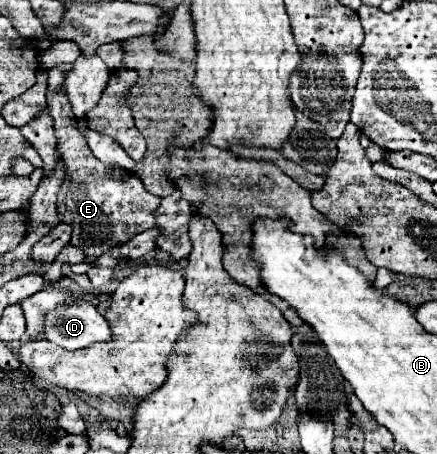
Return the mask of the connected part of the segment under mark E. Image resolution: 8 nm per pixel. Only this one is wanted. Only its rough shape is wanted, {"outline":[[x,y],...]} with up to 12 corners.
{"outline":[[47,70],[47,104],[67,170],[57,196],[89,258],[153,228],[159,198],[105,168]]}

